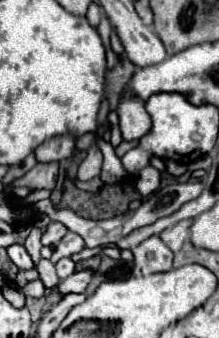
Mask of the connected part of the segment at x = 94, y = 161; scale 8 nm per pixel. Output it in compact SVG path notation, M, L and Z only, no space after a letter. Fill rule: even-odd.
M91 145L89 151L87 151L87 157L79 165L77 179L79 181L89 181L89 179L97 177L101 173L101 165L103 165L103 155L101 155L101 151L99 151L97 145Z

